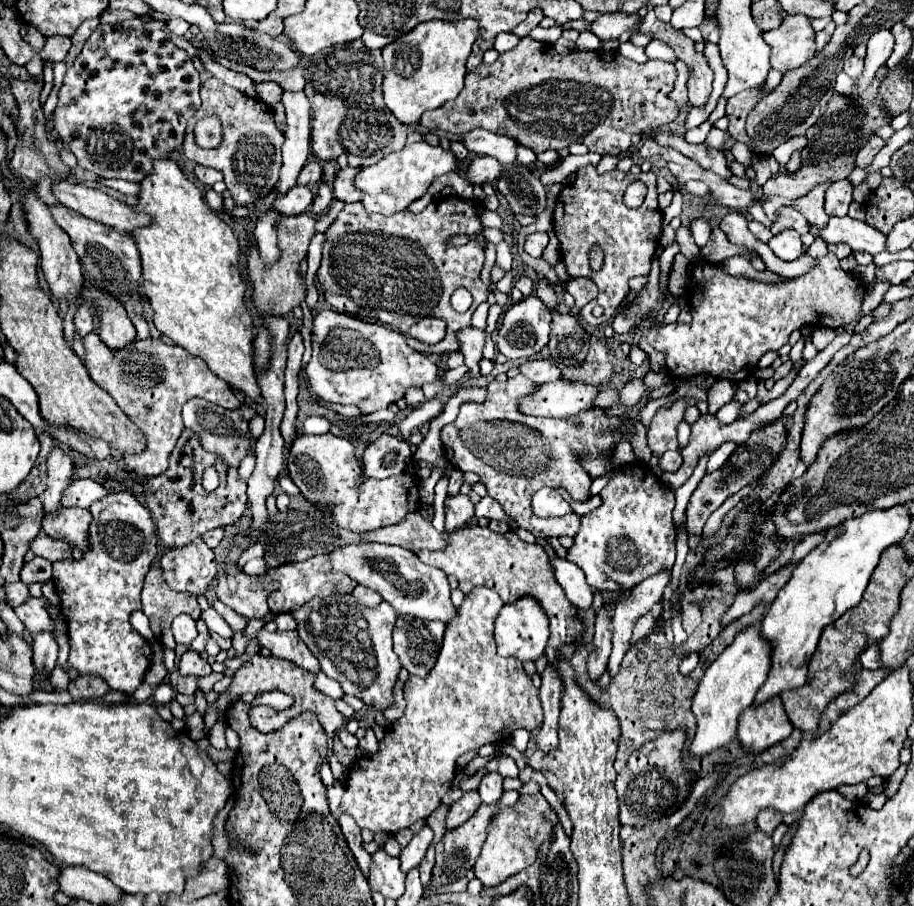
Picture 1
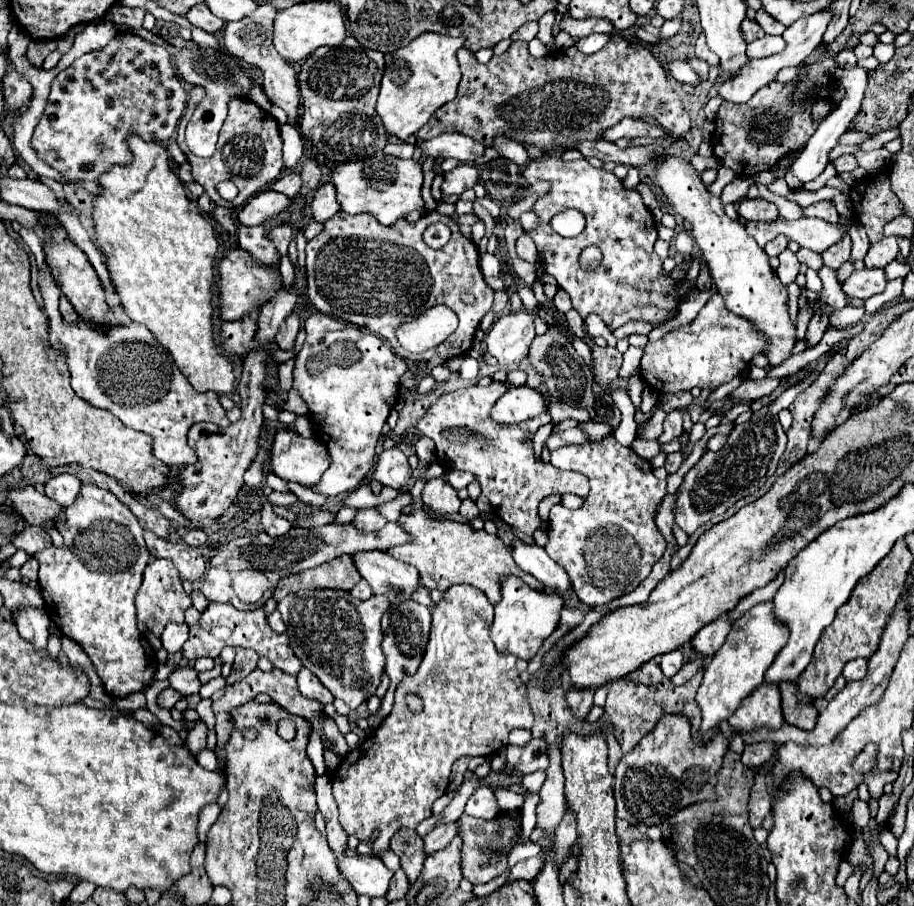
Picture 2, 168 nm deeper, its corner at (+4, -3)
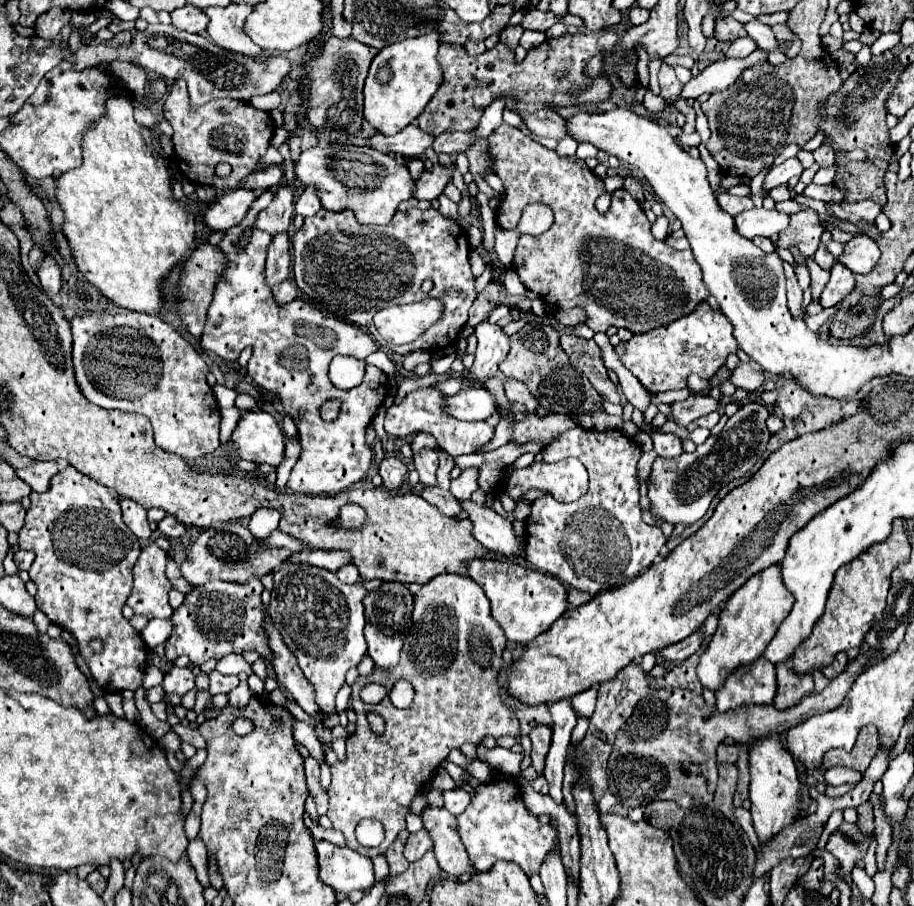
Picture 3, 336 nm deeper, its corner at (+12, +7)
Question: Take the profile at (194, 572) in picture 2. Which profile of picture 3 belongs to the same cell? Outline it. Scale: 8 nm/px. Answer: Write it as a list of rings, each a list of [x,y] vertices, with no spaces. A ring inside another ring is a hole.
[[[116,497],[122,509],[122,521],[138,539],[150,539],[150,525],[146,519],[146,509],[128,497]]]

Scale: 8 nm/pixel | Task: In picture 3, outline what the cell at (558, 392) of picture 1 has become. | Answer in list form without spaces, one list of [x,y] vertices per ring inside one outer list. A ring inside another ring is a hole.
[[[462,387],[456,395],[444,399],[448,415],[460,421],[486,421],[496,417],[496,403],[484,387]]]

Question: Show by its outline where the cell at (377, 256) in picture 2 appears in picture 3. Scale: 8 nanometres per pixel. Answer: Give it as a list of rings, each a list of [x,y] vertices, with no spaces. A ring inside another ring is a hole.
[[[416,207],[408,209],[408,211],[396,211],[396,215],[392,217],[392,221],[388,225],[360,225],[360,223],[356,223],[352,211],[348,211],[348,209],[340,211],[340,213],[330,213],[330,211],[320,209],[316,215],[304,219],[302,229],[292,239],[292,247],[294,247],[294,281],[302,289],[302,293],[306,293],[314,305],[332,313],[334,317],[368,329],[370,335],[378,341],[378,345],[392,353],[406,355],[416,349],[434,353],[434,351],[442,351],[442,349],[454,345],[462,327],[468,321],[468,309],[476,299],[474,275],[472,275],[470,263],[468,263],[470,247],[468,247],[466,233],[454,219],[442,217],[432,207],[426,211],[420,211]],[[426,279],[430,279],[434,283],[430,297],[440,299],[444,303],[442,317],[428,331],[424,331],[424,335],[420,335],[416,341],[412,341],[408,345],[394,347],[390,343],[384,343],[384,339],[380,339],[380,333],[376,331],[376,327],[372,323],[374,313],[380,311],[380,307],[406,305],[406,303],[420,301],[424,295],[420,291],[420,285]]]

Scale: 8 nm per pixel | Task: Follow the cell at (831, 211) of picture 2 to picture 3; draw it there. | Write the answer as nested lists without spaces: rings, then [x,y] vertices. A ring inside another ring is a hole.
[[[804,209],[790,217],[790,227],[778,235],[774,243],[776,249],[790,249],[796,247],[800,255],[810,257],[816,253],[820,237],[824,229],[820,227],[820,217],[814,209]]]

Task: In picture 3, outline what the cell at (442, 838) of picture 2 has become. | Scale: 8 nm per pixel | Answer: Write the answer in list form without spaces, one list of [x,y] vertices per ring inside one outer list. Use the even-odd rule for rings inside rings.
[[[420,829],[418,833],[408,837],[408,843],[404,847],[404,857],[408,863],[418,861],[420,855],[424,855],[424,851],[432,849],[432,839],[428,839],[428,833],[424,829]]]

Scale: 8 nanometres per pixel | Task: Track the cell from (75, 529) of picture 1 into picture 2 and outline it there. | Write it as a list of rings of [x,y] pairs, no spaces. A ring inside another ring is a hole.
[[[24,487],[24,489],[14,489],[8,493],[12,505],[20,511],[20,515],[26,519],[28,525],[46,529],[54,527],[58,517],[64,513],[64,507],[56,505],[56,501],[48,499],[34,487]]]

